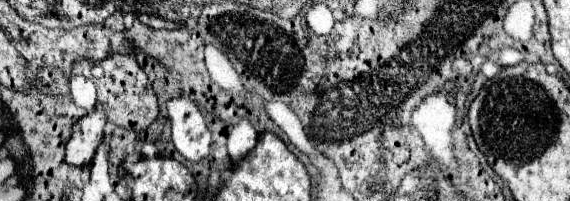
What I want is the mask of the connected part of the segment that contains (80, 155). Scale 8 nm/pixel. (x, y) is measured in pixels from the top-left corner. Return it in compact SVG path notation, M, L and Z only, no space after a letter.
M94 108L82 120L74 124L72 138L66 144L66 162L72 166L88 166L94 160L96 148L102 142L106 114Z

